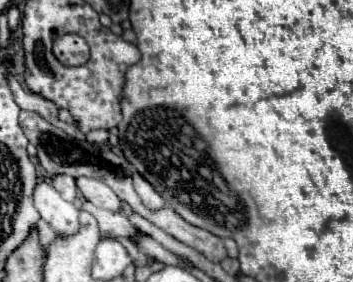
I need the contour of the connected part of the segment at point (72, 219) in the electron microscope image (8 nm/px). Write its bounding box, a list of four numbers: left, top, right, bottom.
[33,181,79,235]

